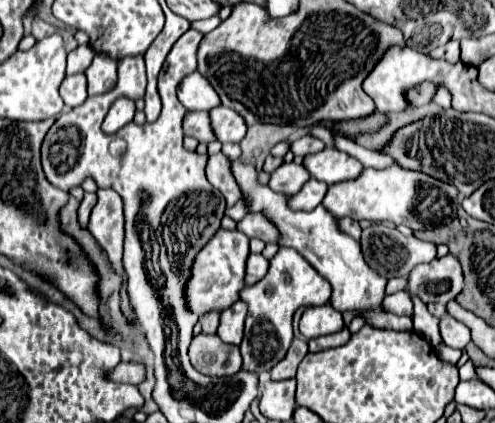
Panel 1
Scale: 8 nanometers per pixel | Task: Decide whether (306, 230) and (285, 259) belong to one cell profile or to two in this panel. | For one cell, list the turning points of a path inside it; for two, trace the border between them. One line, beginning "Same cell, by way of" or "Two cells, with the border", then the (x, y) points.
Two cells, with the border (279, 247), (297, 250), (330, 282), (332, 285), (332, 297), (328, 304)

